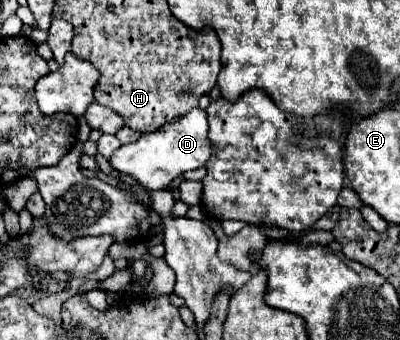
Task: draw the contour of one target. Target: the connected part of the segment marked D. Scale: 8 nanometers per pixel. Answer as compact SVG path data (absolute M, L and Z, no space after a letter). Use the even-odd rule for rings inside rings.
M194 107L186 115L166 123L166 127L152 133L144 133L136 143L122 145L110 157L110 165L122 173L130 173L138 183L142 183L148 189L162 189L168 187L170 181L182 175L184 171L204 167L212 153L214 143L208 137L206 113L200 107Z

